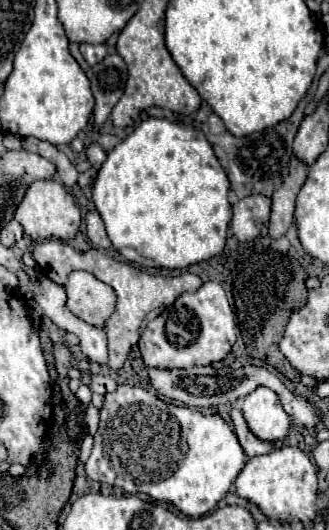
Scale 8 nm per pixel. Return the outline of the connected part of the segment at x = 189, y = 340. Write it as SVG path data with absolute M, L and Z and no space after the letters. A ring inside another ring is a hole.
M207 281L195 293L183 293L177 301L155 317L141 335L139 351L147 367L189 369L223 361L235 343L235 315L219 283Z

